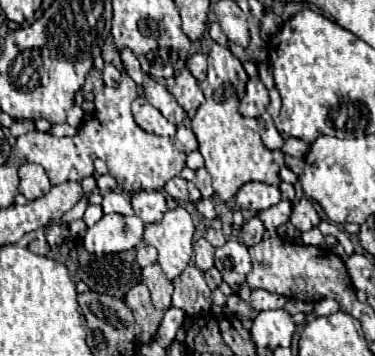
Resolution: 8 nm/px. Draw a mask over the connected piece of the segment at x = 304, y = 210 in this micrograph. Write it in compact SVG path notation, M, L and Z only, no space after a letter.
M301 199L293 205L293 215L291 215L291 223L299 229L299 231L309 231L313 227L317 227L321 223L319 213L315 211L313 203L309 199Z

